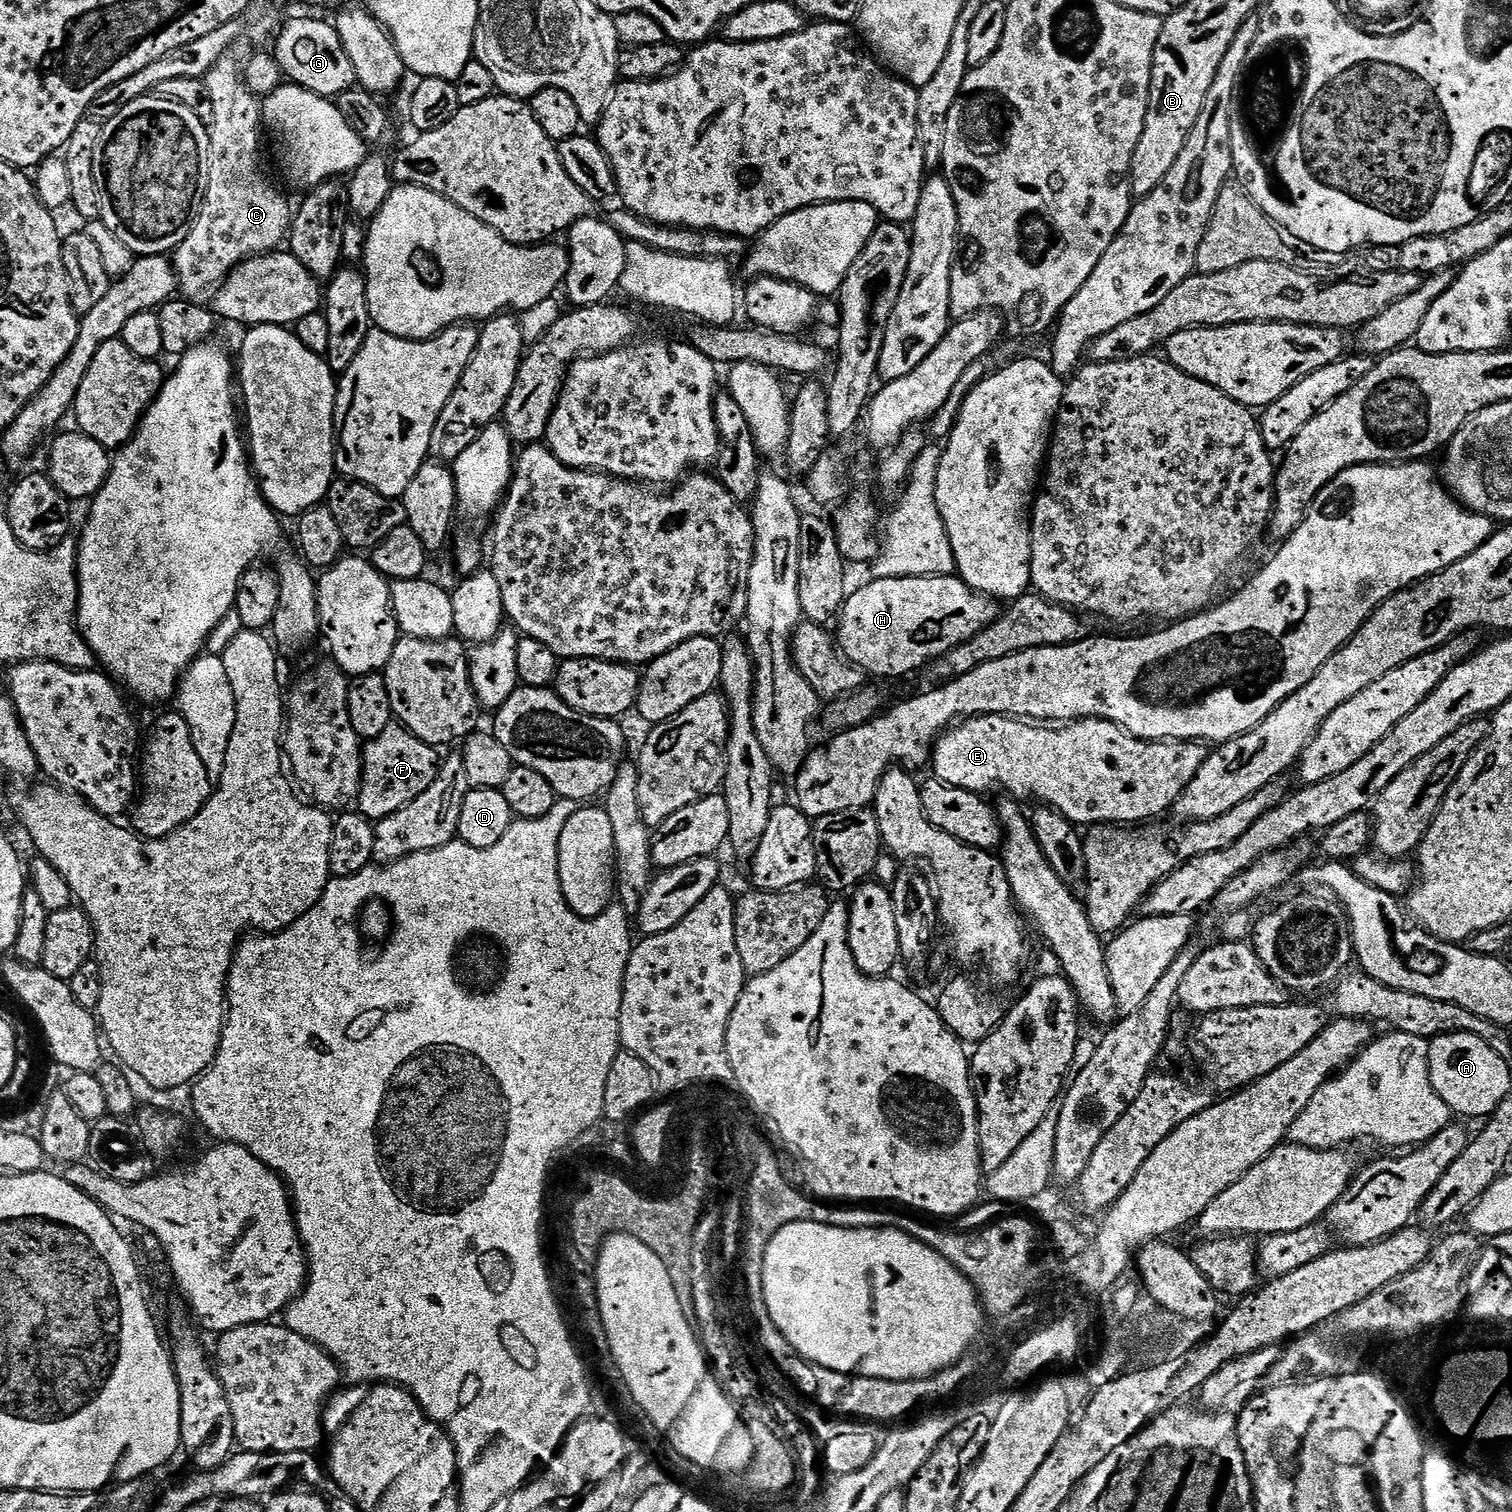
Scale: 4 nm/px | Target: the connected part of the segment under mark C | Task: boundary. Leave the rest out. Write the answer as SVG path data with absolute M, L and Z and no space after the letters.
M227 54L221 57L203 78L206 90L210 94L210 102L214 106L208 129L213 158L210 162L210 179L206 181L206 198L190 234L182 238L182 242L170 256L176 271L179 291L187 299L195 301L211 297L243 260L248 260L251 256L263 256L265 252L277 251L287 241L294 215L293 205L288 205L287 198L268 181L268 176L260 165L262 104L257 93L251 92L245 86L241 61L236 61L233 56Z

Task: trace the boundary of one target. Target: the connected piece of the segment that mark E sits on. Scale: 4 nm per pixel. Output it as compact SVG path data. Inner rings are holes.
M974 716L965 719L959 726L952 726L940 732L934 743L934 755L930 760L931 775L937 780L946 782L950 786L958 786L962 790L970 790L981 794L989 794L995 788L1005 788L1007 795L1013 800L1026 802L1036 800L1037 805L1057 808L1071 824L1077 826L1095 826L1097 824L1115 824L1117 826L1136 826L1141 822L1152 822L1155 816L1160 816L1164 811L1171 809L1176 799L1184 793L1186 786L1198 774L1202 762L1208 757L1209 749L1203 743L1191 740L1140 740L1132 736L1124 728L1119 728L1109 720L1099 720L1085 716L1083 720L1070 720L1057 723L1055 726L1041 726L1036 722L1029 722L1024 718L1015 716Z

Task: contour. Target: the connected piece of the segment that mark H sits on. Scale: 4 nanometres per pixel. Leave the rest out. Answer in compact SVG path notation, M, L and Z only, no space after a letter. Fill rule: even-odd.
M959 575L950 576L911 576L910 578L882 578L881 580L869 579L869 584L864 584L860 589L849 591L848 599L844 601L844 607L840 610L838 617L838 625L840 624L840 632L838 631L838 643L841 652L846 660L851 660L861 668L869 677L872 676L908 676L911 672L916 672L920 667L931 665L933 660L944 656L952 648L958 647L962 642L966 642L970 638L974 638L974 634L978 634L986 626L990 626L990 622L994 622L998 615L998 604L991 596L984 596L981 592L976 592L965 580L960 579Z

